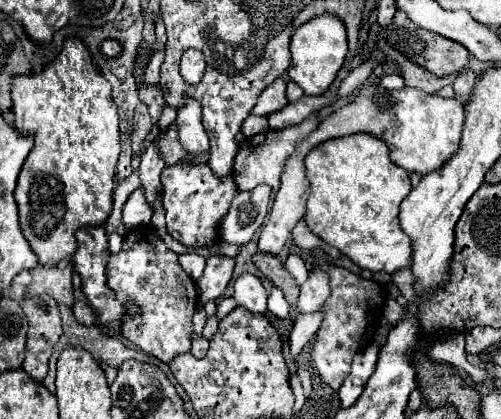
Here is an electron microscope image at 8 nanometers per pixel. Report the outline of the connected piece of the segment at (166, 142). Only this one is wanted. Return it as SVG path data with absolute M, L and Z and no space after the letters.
M175 124L169 128L169 132L159 140L159 148L163 154L163 160L167 164L177 164L177 162L193 162L193 156L185 152L177 140L177 130Z

